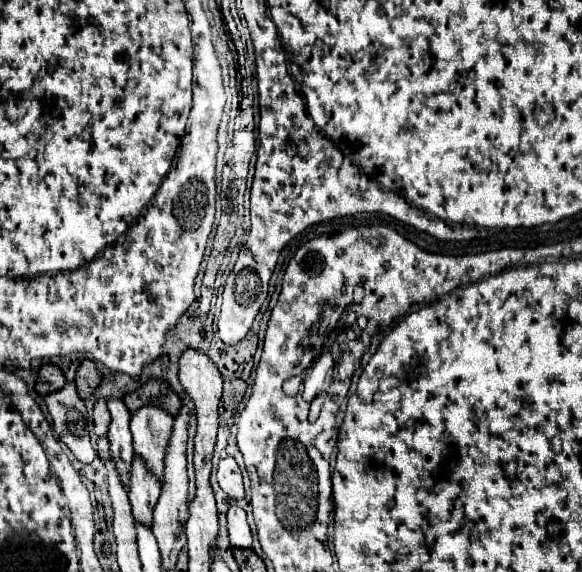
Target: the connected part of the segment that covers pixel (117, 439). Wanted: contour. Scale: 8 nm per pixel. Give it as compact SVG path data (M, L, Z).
M109 398L107 408L111 412L111 426L109 426L109 442L111 442L111 458L117 464L117 470L121 474L121 482L125 488L129 486L129 474L131 474L131 458L133 458L133 444L131 444L131 432L129 432L129 410L119 398Z

